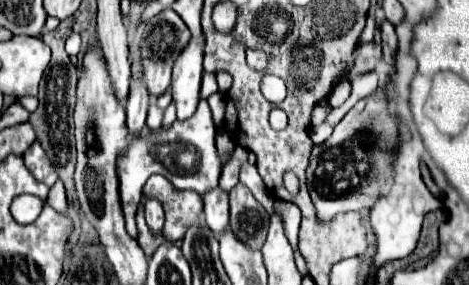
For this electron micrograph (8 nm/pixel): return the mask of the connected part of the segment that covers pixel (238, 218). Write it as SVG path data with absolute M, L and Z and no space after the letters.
M238 183L230 191L230 229L246 247L258 251L268 233L268 213L254 199L250 189Z

